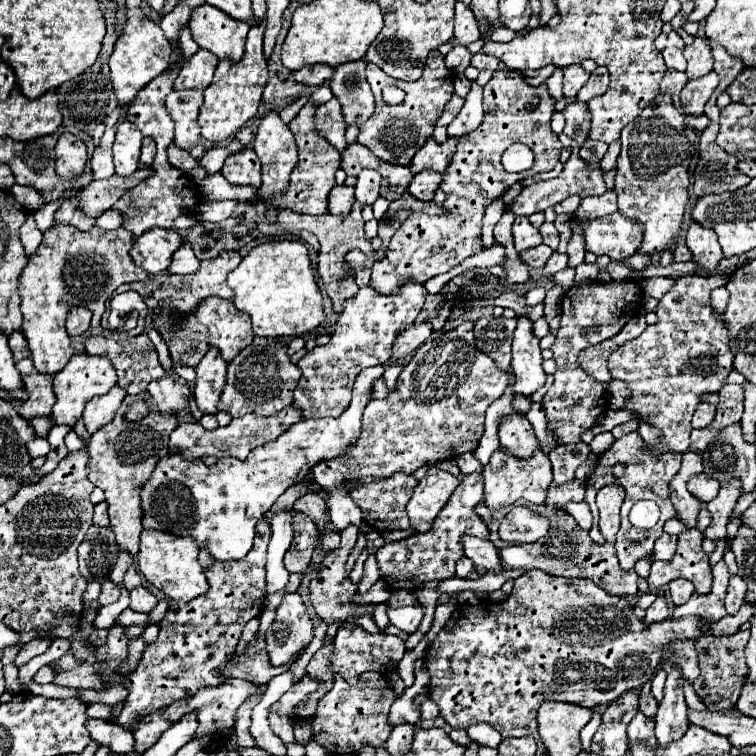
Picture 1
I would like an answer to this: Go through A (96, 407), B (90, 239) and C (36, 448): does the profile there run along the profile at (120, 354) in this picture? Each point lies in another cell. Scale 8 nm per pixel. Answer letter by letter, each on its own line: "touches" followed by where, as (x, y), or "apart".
A: touches (121, 388)
B: touches (95, 335)
C: apart

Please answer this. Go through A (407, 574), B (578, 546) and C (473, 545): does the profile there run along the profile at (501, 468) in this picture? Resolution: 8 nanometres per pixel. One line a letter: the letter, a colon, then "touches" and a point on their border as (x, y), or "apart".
A: touches (483, 487)
B: touches (492, 508)
C: apart

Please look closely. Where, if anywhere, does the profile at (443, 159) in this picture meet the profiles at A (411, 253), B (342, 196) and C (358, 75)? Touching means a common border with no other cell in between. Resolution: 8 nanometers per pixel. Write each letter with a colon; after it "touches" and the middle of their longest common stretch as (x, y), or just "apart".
A: touches (451, 157)
B: apart
C: apart

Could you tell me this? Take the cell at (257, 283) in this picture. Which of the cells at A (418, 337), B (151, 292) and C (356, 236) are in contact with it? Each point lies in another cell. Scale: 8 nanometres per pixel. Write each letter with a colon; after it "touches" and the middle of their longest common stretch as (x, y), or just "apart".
A: apart
B: touches (226, 279)
C: touches (317, 279)

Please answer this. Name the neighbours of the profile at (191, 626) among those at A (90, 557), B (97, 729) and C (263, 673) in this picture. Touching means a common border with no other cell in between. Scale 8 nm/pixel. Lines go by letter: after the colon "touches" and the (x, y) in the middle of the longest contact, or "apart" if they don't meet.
A: apart
B: touches (121, 727)
C: touches (225, 665)

